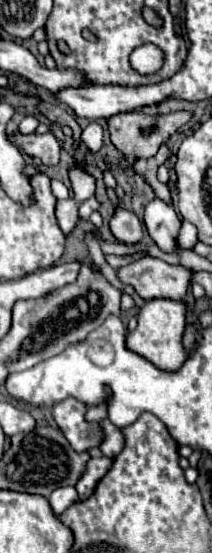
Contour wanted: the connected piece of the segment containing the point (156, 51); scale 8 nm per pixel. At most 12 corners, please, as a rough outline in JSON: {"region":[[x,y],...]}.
{"region":[[142,44],[130,54],[138,74],[156,74],[164,66],[160,46]]}

